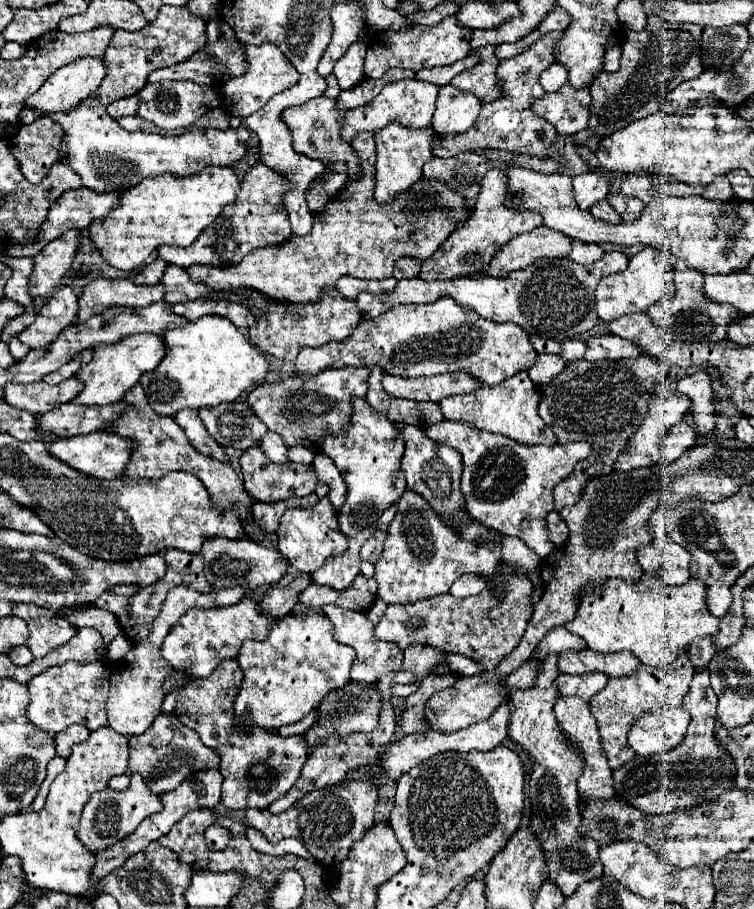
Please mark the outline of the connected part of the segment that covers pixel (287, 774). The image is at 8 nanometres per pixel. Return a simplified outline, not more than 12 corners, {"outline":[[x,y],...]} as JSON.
{"outline":[[235,659],[181,689],[175,715],[221,755],[221,803],[267,809],[301,775],[303,737],[245,723]]}

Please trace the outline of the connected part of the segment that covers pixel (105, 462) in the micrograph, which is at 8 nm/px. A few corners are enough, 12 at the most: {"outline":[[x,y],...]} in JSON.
{"outline":[[107,429],[49,443],[81,473],[121,477],[131,439]]}

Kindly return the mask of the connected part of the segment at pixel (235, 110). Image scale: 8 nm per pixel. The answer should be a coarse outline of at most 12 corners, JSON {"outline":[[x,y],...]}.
{"outline":[[275,43],[247,45],[247,73],[223,85],[233,117],[259,111],[299,73]]}

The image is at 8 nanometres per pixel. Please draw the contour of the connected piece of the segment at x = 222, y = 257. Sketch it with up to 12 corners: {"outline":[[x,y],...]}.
{"outline":[[263,163],[193,245],[161,245],[183,269],[237,265],[291,237],[287,181]]}

